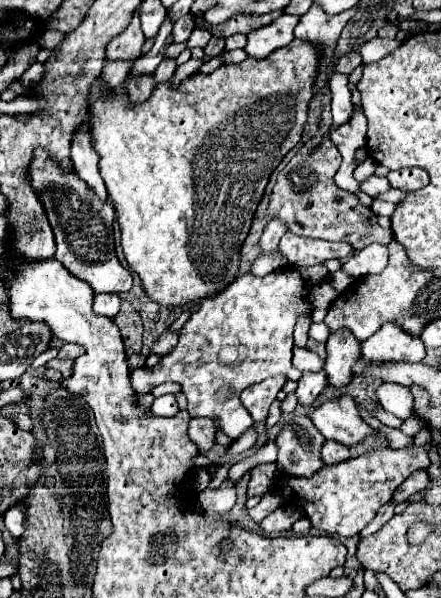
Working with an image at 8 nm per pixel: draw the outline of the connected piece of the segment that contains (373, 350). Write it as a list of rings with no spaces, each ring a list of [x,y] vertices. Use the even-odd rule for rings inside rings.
[[[383,325],[373,337],[361,343],[361,355],[365,361],[381,363],[381,361],[415,361],[419,363],[425,357],[425,345],[419,337],[409,337],[397,325]]]

